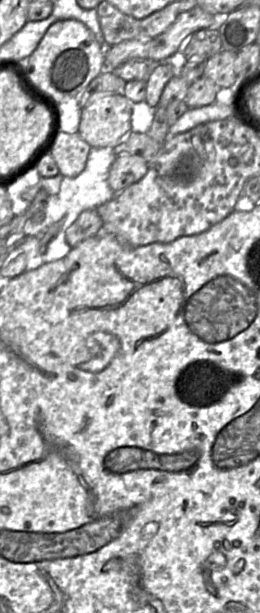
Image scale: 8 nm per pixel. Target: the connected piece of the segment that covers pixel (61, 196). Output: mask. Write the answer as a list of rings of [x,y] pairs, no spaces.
[[[91,147],[84,170],[75,178],[63,177],[59,193],[50,195],[45,202],[45,218],[42,222],[34,222],[28,219],[23,227],[23,233],[27,237],[43,235],[54,223],[61,220],[65,215],[78,216],[81,212],[96,209],[100,205],[110,201],[115,192],[108,183],[109,171],[116,158],[112,147]]]

